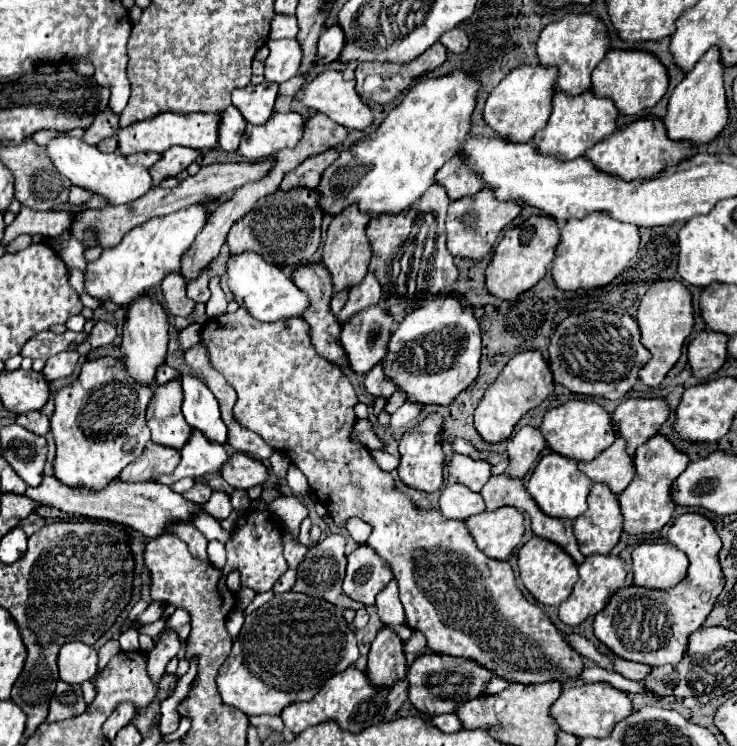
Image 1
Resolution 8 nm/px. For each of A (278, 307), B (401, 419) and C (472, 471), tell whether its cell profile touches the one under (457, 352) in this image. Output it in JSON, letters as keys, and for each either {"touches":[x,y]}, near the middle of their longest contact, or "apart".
{"A":"apart","B":{"touches":[416,401]},"C":"apart"}

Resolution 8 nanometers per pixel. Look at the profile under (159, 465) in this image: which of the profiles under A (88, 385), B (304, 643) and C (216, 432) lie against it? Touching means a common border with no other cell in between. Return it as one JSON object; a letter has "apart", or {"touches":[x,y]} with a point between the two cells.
{"A":{"touches":[135,459]},"B":"apart","C":"apart"}

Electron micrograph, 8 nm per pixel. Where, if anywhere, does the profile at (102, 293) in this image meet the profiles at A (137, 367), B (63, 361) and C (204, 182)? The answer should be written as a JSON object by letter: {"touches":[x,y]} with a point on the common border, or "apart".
{"A":{"touches":[136,298]},"B":"apart","C":{"touches":[159,215]}}

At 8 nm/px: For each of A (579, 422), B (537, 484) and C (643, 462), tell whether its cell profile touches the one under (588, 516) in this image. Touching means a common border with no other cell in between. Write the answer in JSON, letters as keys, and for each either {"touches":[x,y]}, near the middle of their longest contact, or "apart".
{"A":"apart","B":{"touches":[586,503]},"C":{"touches":[620,511]}}

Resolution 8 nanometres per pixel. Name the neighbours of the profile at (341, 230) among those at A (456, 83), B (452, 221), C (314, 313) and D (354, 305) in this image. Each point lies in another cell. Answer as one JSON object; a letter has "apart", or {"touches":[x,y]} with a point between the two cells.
{"A":{"touches":[358,209]},"B":"apart","C":{"touches":[329,275]},"D":{"touches":[359,281]}}

